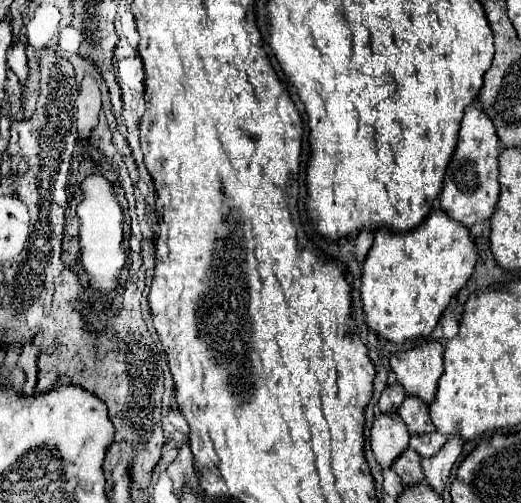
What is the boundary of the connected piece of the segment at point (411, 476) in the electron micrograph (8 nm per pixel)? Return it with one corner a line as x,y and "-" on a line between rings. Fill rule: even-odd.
406,449
400,457
396,457
396,461
392,463
392,469
400,475
404,485
420,483
424,479
424,473
420,467
420,455
414,453
414,449

